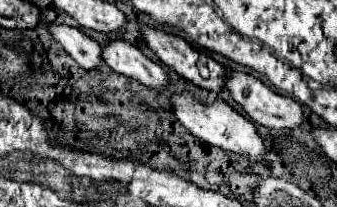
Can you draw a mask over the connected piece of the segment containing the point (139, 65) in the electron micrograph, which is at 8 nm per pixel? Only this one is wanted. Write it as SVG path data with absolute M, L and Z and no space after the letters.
M110 40L102 46L102 58L112 70L136 78L138 82L156 90L162 90L162 86L168 80L166 70L152 62L148 56L144 56L142 50L132 46L130 42Z

